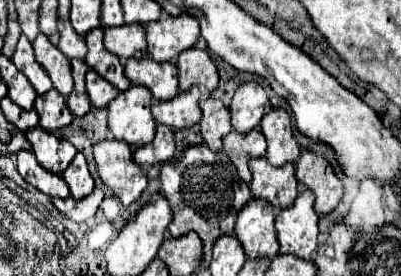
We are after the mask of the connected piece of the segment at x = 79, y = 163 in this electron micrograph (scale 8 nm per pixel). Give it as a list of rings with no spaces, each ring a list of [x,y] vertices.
[[[78,152],[74,156],[74,162],[66,168],[62,178],[66,180],[66,184],[70,188],[70,194],[74,198],[84,198],[94,190],[94,178],[88,170],[88,164],[86,164],[86,158],[84,158],[82,152]]]

